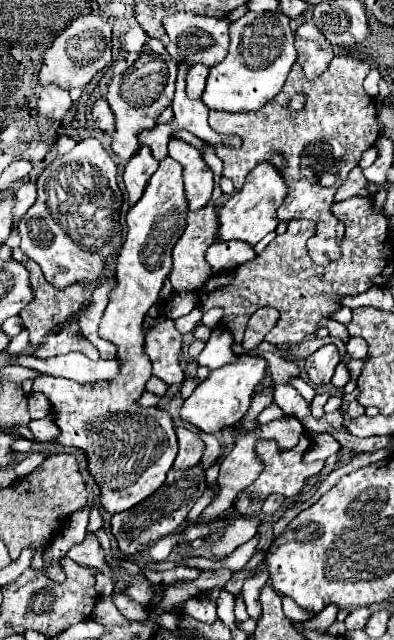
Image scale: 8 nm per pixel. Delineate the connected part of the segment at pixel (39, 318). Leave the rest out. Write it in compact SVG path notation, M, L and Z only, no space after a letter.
M27 261L25 267L29 269L31 273L31 285L33 285L33 291L35 291L35 299L19 313L21 319L23 319L23 327L29 331L29 339L31 339L31 347L39 347L45 337L61 323L65 323L71 315L79 313L85 305L85 297L83 297L83 285L81 283L73 283L71 287L65 287L65 289L55 289L51 287L51 283L45 281L43 273L41 273L41 267L35 263L35 261Z

